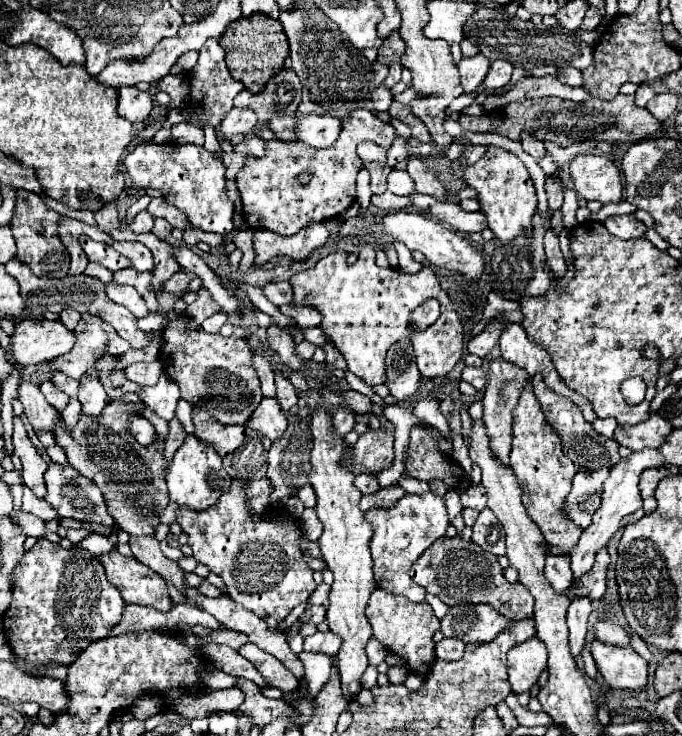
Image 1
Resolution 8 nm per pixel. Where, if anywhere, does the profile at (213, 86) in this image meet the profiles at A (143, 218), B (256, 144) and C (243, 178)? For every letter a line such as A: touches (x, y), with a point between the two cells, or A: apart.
A: apart
B: apart
C: apart

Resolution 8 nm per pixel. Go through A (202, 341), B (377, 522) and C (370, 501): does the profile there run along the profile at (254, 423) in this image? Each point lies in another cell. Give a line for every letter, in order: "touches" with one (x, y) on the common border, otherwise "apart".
A: touches (254, 410)
B: apart
C: apart

